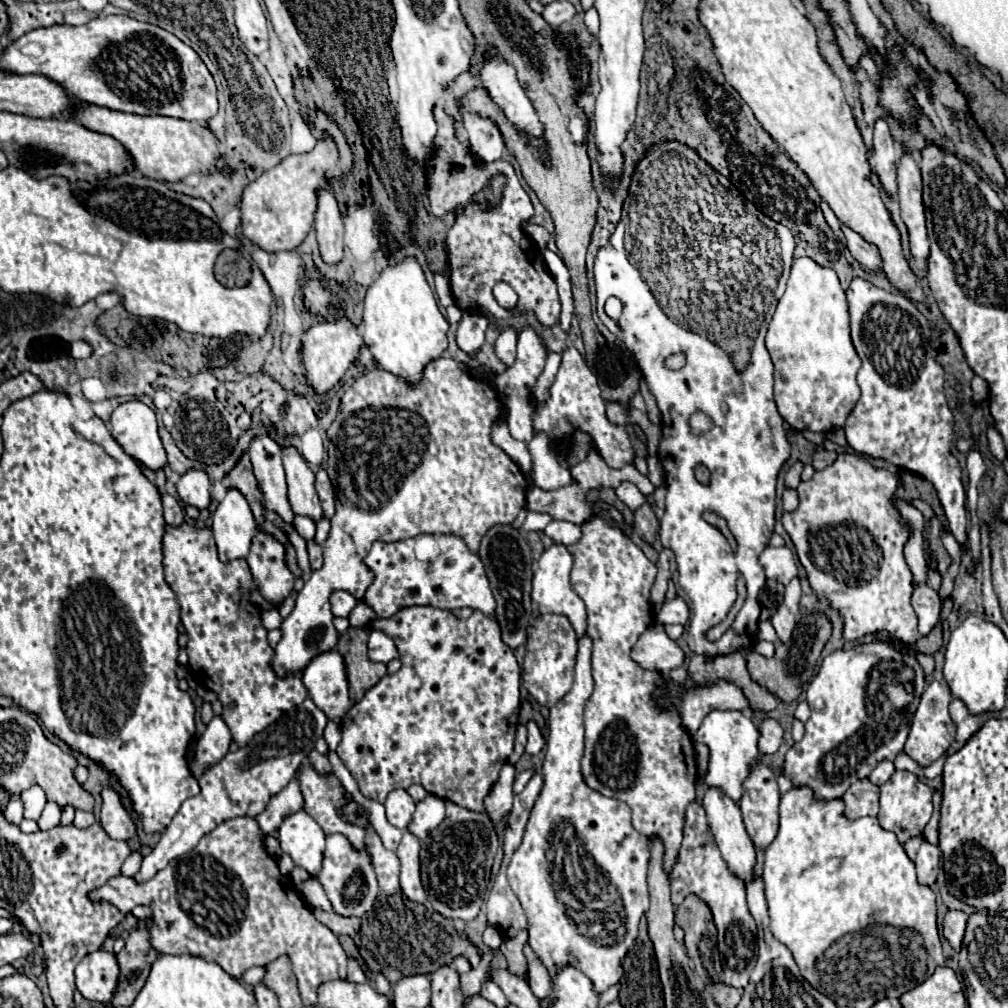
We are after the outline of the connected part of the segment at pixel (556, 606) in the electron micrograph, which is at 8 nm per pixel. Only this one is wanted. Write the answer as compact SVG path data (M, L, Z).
M552 545L544 551L540 561L536 563L536 573L532 579L532 599L538 601L540 613L560 613L570 619L576 637L580 639L586 633L586 609L584 601L570 587L570 571L572 571L572 555L564 545Z

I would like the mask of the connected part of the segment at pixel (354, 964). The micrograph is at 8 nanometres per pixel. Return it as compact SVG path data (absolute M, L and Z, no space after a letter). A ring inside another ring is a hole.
M348 959L348 981L356 981L356 983L366 983L366 975L362 965L356 959Z

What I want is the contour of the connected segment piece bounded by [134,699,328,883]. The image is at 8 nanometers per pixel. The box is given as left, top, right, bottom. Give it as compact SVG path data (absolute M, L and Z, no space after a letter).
M304 699L300 705L296 705L262 733L258 733L246 747L234 753L226 753L218 763L210 765L198 779L202 789L200 795L182 803L172 823L162 833L158 845L152 849L152 853L144 857L142 867L134 875L134 879L138 883L152 879L156 871L166 867L166 863L192 851L202 835L210 833L222 821L240 815L256 817L266 807L270 797L280 793L280 789L284 789L288 781L296 775L302 761L314 749L314 743L322 737L326 723L326 715L314 705L314 701Z

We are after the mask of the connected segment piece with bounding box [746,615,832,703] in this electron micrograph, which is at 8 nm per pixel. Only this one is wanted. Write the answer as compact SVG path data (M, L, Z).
M808 615L802 617L794 629L792 641L790 643L778 643L776 647L776 655L772 659L766 659L758 653L750 653L746 657L746 665L748 665L748 673L752 677L752 681L756 681L760 687L768 689L776 699L790 703L794 699L798 699L800 689L806 681L810 681L814 669L816 669L816 659L820 657L820 651L824 649L828 637L830 637L832 625L828 623L828 619L824 615Z

